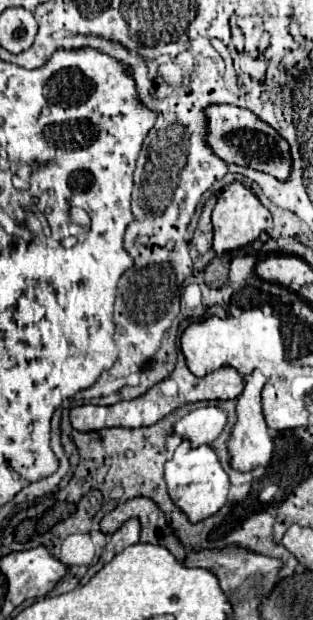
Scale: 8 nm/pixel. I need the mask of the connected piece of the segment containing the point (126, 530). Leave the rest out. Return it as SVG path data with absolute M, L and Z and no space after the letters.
M130 518L120 530L116 530L110 536L110 542L106 544L104 552L102 552L102 562L110 562L120 550L124 550L126 546L132 546L140 540L140 520L138 518Z

